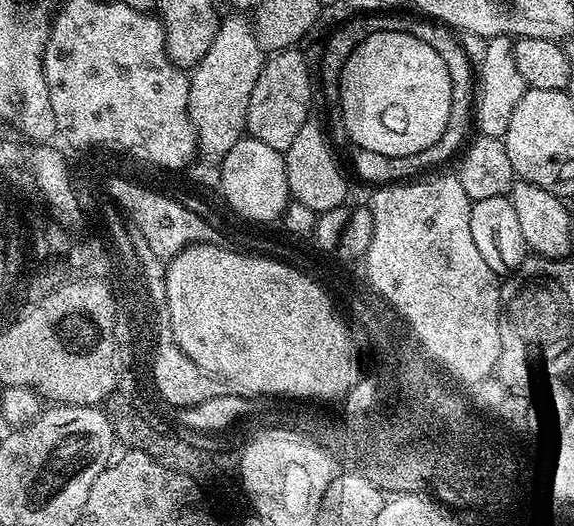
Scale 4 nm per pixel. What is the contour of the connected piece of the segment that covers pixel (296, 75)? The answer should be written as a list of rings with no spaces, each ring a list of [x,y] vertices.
[[[297,49],[278,51],[264,60],[259,81],[251,89],[251,101],[247,105],[245,130],[250,136],[271,149],[284,152],[291,149],[299,129],[311,117],[309,102],[313,99],[313,83],[309,80],[309,63]]]

